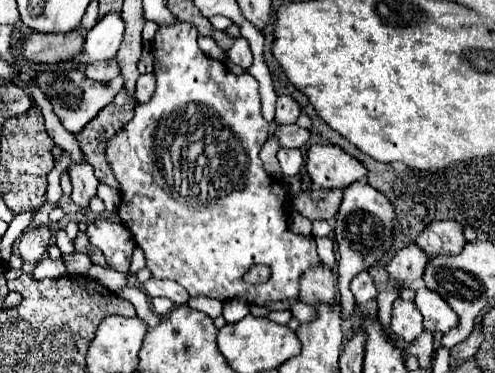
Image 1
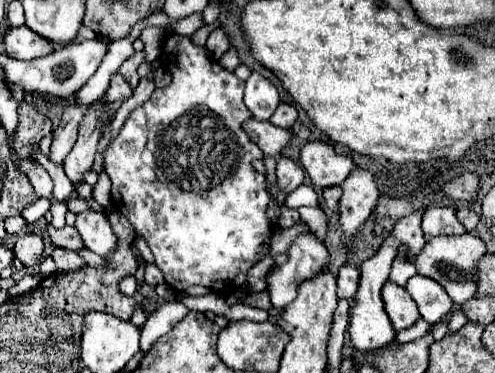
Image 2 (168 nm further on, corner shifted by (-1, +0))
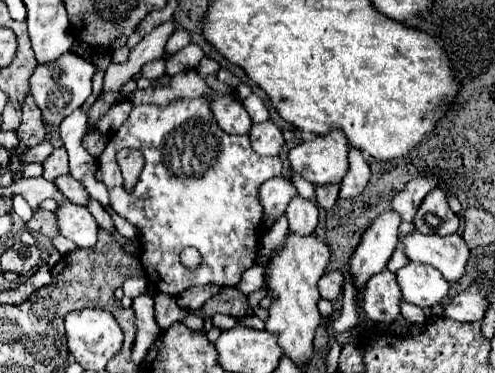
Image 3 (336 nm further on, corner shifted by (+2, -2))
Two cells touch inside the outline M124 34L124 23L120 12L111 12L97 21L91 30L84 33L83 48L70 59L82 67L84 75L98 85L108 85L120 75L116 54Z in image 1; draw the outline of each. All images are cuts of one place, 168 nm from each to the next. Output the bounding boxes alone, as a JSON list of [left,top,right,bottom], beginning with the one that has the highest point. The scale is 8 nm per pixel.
[[70,12,124,65],[82,59,120,85]]

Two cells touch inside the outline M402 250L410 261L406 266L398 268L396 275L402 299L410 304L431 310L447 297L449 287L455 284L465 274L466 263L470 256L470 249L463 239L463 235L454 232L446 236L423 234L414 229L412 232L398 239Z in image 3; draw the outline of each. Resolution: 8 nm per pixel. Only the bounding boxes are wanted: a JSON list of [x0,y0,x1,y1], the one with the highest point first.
[[398,229,470,285],[394,262,449,310]]

